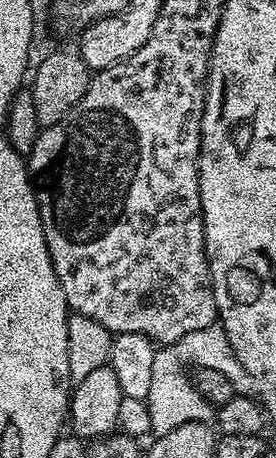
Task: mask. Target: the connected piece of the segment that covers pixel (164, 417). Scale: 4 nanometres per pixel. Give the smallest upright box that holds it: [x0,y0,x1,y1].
[147,324,248,435]

